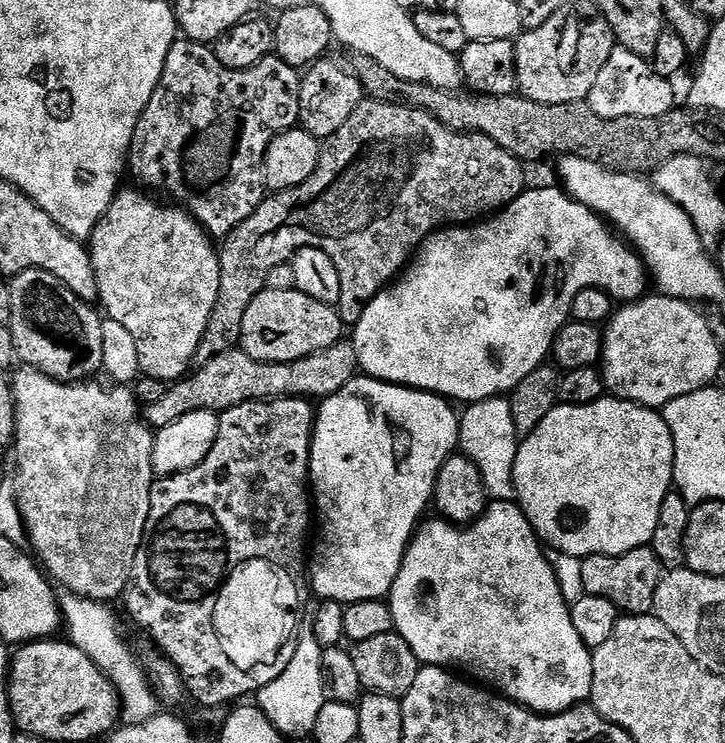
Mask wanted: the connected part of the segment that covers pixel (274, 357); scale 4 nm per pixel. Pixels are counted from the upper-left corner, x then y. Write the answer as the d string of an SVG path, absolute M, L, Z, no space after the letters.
M265 287L254 298L254 302L250 302L246 318L242 318L239 347L258 362L281 364L306 358L318 350L341 343L343 336L340 335L343 332L345 335L346 326L340 321L340 313L333 305L307 297L296 288L274 290Z

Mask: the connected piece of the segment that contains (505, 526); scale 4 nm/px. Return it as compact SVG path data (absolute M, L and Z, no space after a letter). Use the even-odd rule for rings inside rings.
M504 498L497 499L489 503L487 510L467 526L457 526L443 518L435 519L425 519L417 527L416 534L408 544L404 555L402 570L398 570L398 578L390 593L395 631L399 632L402 638L406 638L406 642L410 642L410 650L414 650L421 665L459 670L461 673L469 672L464 674L473 681L495 690L507 700L529 708L532 712L541 714L565 712L567 708L575 708L576 705L585 703L592 695L592 652L582 642L582 638L578 638L578 630L574 630L571 607L566 598L562 598L562 590L558 586L558 578L554 578L554 570L548 561L545 545L530 526L520 505Z

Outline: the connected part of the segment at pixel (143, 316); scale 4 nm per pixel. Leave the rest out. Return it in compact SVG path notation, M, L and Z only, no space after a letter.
M124 186L117 191L116 196L106 210L106 214L102 214L98 226L92 231L90 237L92 265L94 266L94 274L98 278L98 292L100 294L98 304L107 319L120 323L126 331L134 334L134 343L138 346L138 362L140 363L141 373L145 377L148 376L165 382L175 382L189 375L196 359L196 351L202 342L202 334L206 334L210 314L214 314L214 302L218 302L218 286L220 285L220 253L217 245L212 245L215 244L213 237L209 236L204 227L188 212L185 212L183 208L173 206L171 203L168 203L169 205L159 204L158 201L151 200L148 197L151 195L147 191L132 188Z

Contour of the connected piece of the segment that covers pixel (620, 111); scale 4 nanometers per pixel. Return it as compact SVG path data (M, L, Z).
M616 47L606 58L606 66L598 74L594 82L594 90L590 90L587 103L598 114L607 120L614 118L658 118L658 114L666 114L677 107L678 100L672 93L671 79L657 76L650 70L647 59L633 54L630 50Z

